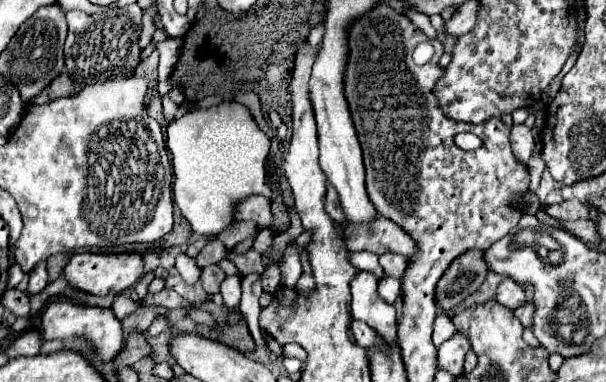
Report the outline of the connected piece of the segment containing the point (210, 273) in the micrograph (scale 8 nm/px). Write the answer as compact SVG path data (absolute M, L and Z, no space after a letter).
M217 264L203 268L203 274L201 274L203 290L205 290L209 296L217 294L217 292L219 292L219 284L223 282L223 278L225 278L225 274L217 268Z

